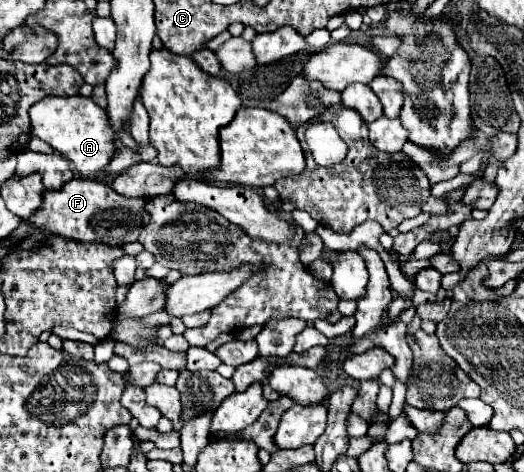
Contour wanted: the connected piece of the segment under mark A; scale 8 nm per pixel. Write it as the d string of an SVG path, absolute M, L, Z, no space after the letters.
M81 94L77 96L45 96L43 100L31 106L31 130L37 138L53 146L61 156L65 156L73 168L89 178L99 170L105 170L115 144L113 144L113 130L107 120L107 112L97 106L91 98Z

